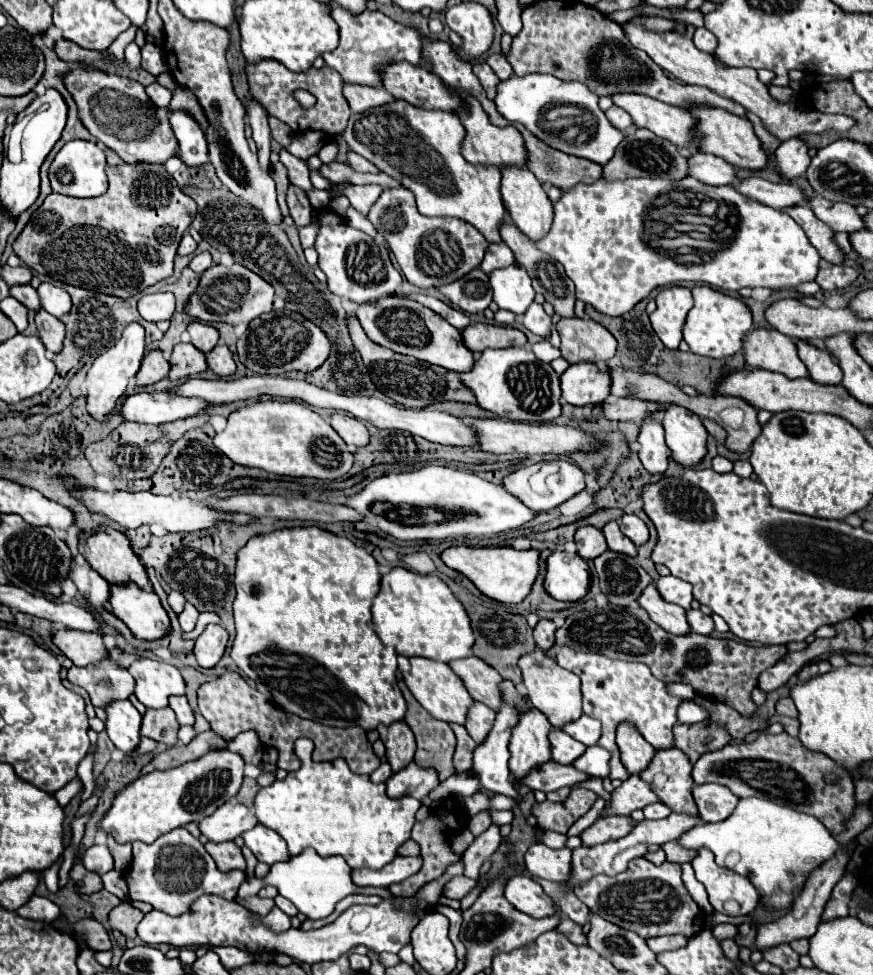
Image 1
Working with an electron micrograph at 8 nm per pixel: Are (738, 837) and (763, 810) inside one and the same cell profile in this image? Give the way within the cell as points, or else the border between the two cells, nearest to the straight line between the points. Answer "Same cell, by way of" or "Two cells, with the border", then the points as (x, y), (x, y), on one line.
Same cell, by way of (754, 826)

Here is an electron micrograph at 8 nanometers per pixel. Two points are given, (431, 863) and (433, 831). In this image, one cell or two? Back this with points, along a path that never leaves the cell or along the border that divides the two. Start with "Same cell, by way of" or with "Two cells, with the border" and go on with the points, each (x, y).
Same cell, by way of (439, 860)

